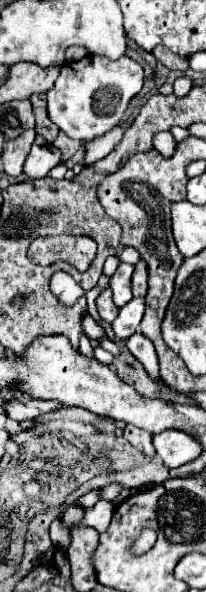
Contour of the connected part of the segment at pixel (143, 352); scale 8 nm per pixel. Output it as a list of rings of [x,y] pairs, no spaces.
[[[141,332],[133,334],[133,338],[129,338],[125,342],[125,346],[131,350],[131,354],[145,366],[147,374],[151,374],[153,378],[159,378],[159,364],[157,364],[157,352],[153,342],[149,342],[149,338],[145,338]]]

